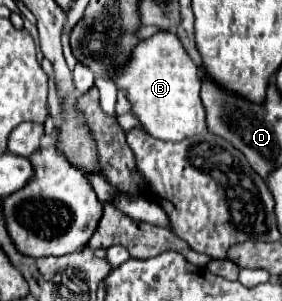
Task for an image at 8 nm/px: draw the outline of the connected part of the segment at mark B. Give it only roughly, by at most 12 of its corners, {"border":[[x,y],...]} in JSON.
{"border":[[178,35],[110,73],[152,137],[206,131],[200,73]]}

